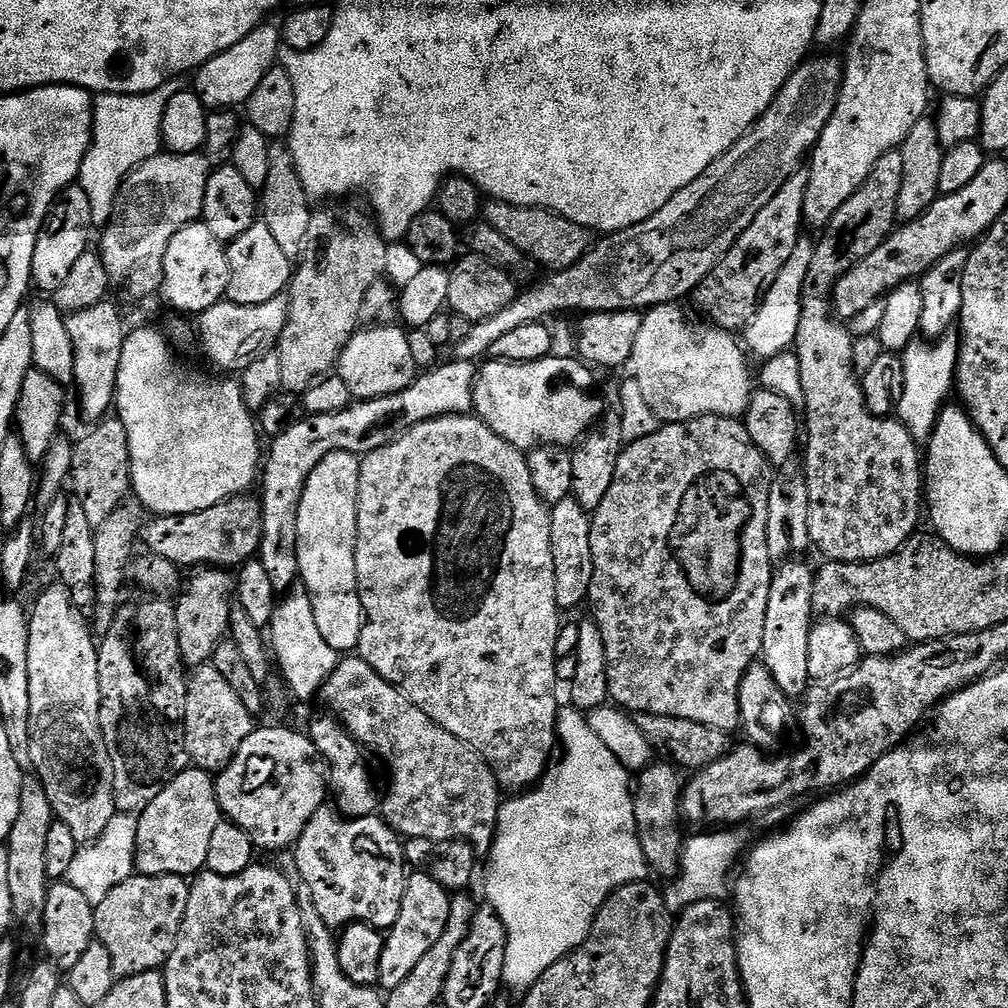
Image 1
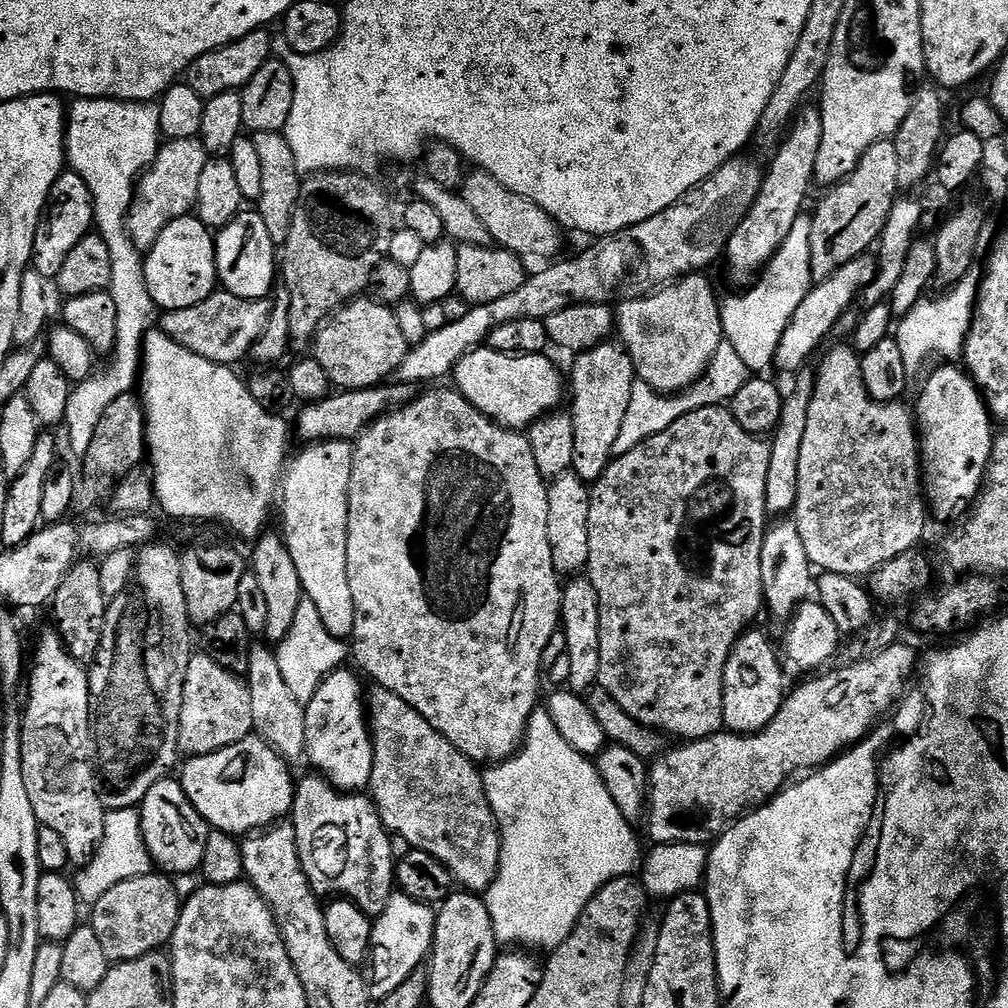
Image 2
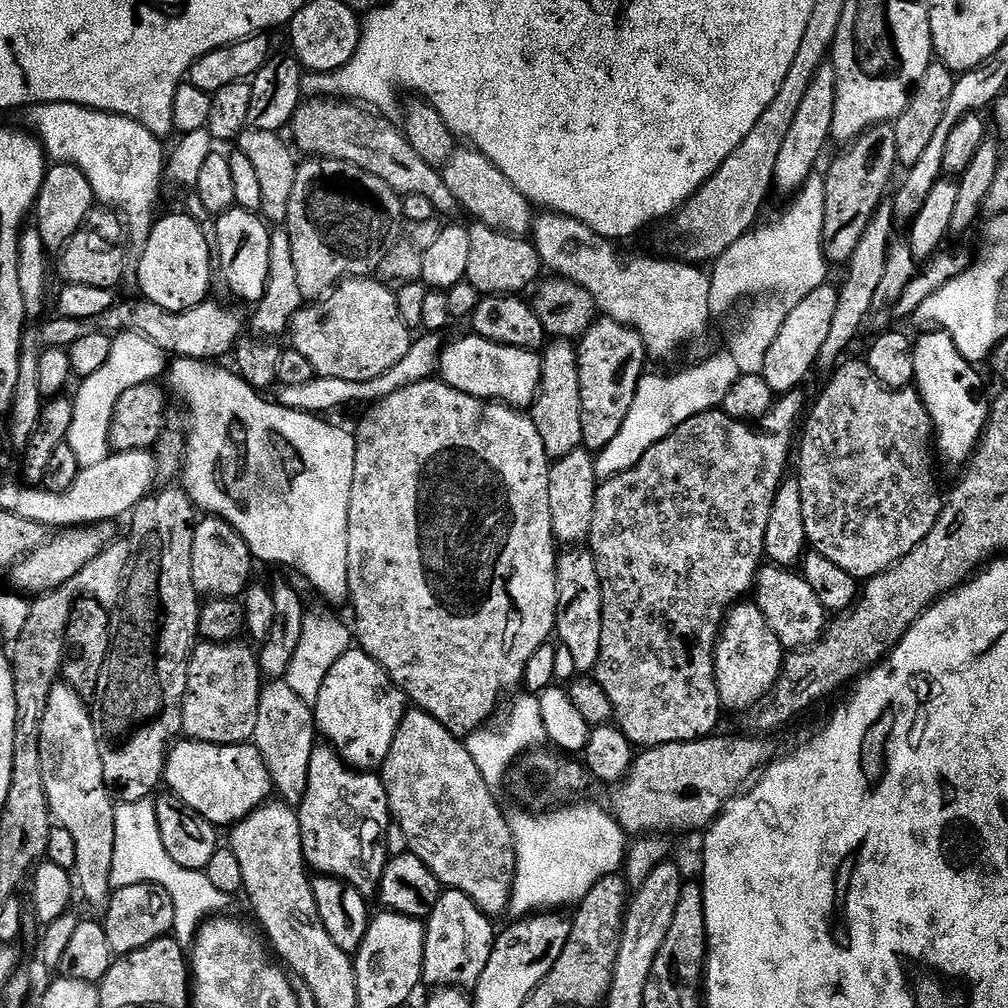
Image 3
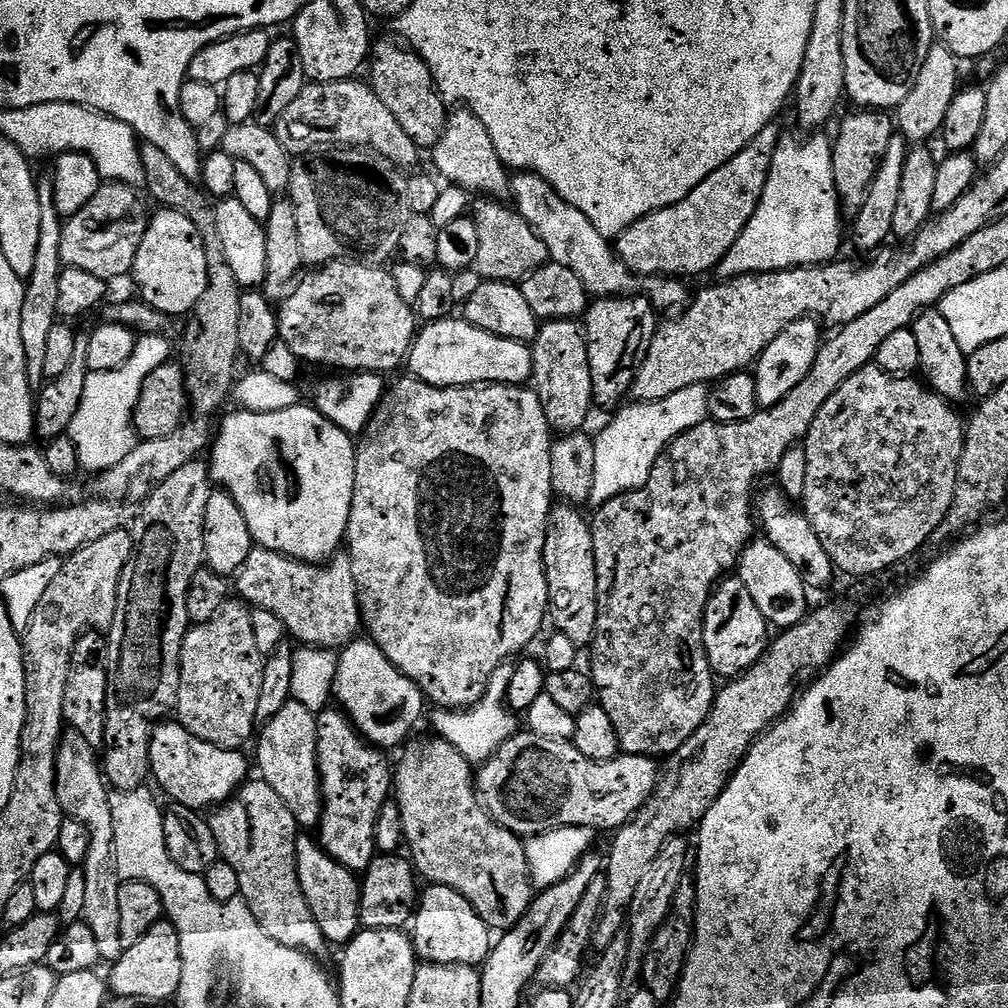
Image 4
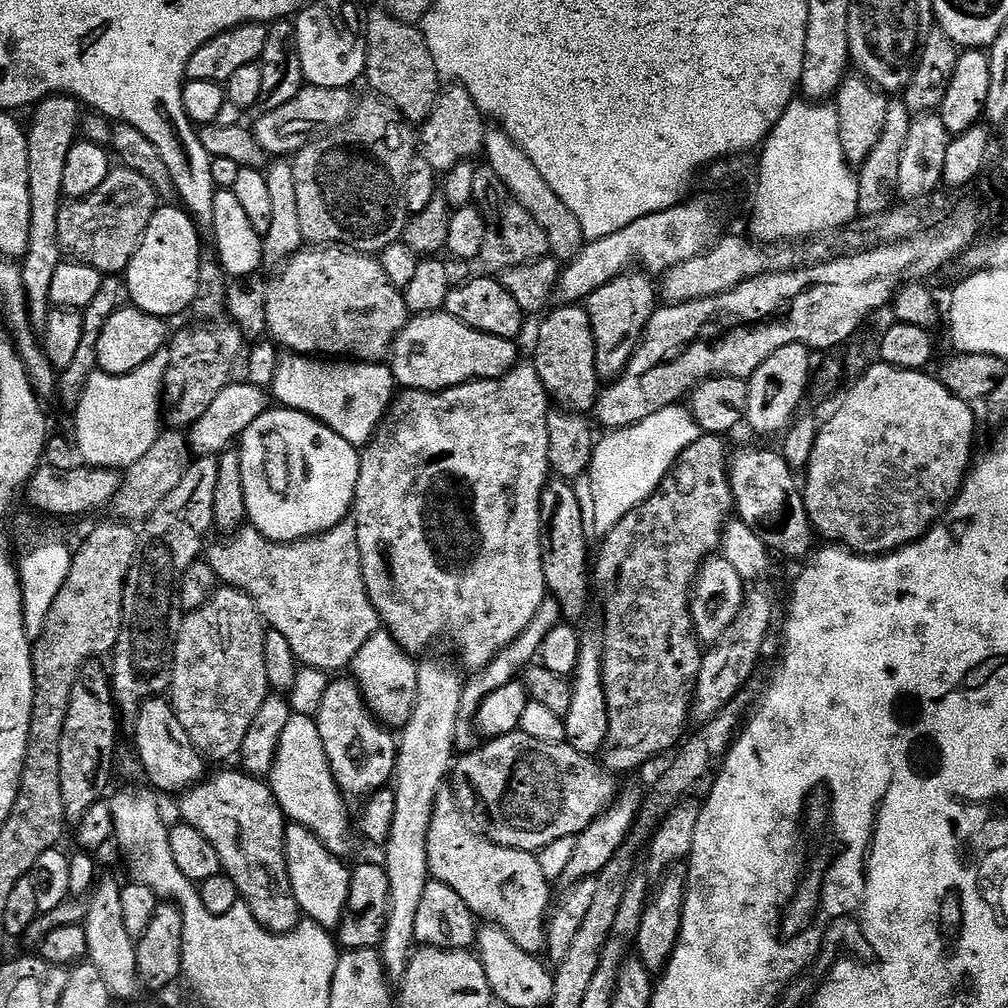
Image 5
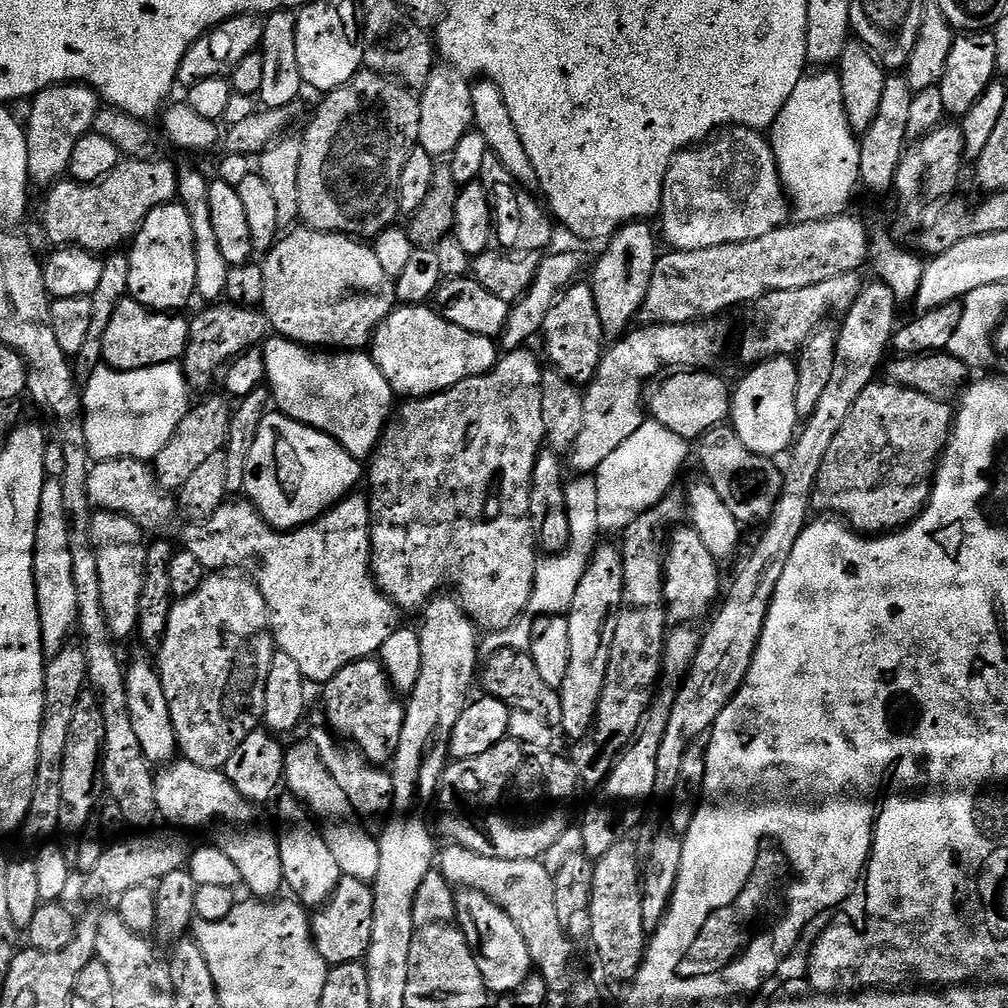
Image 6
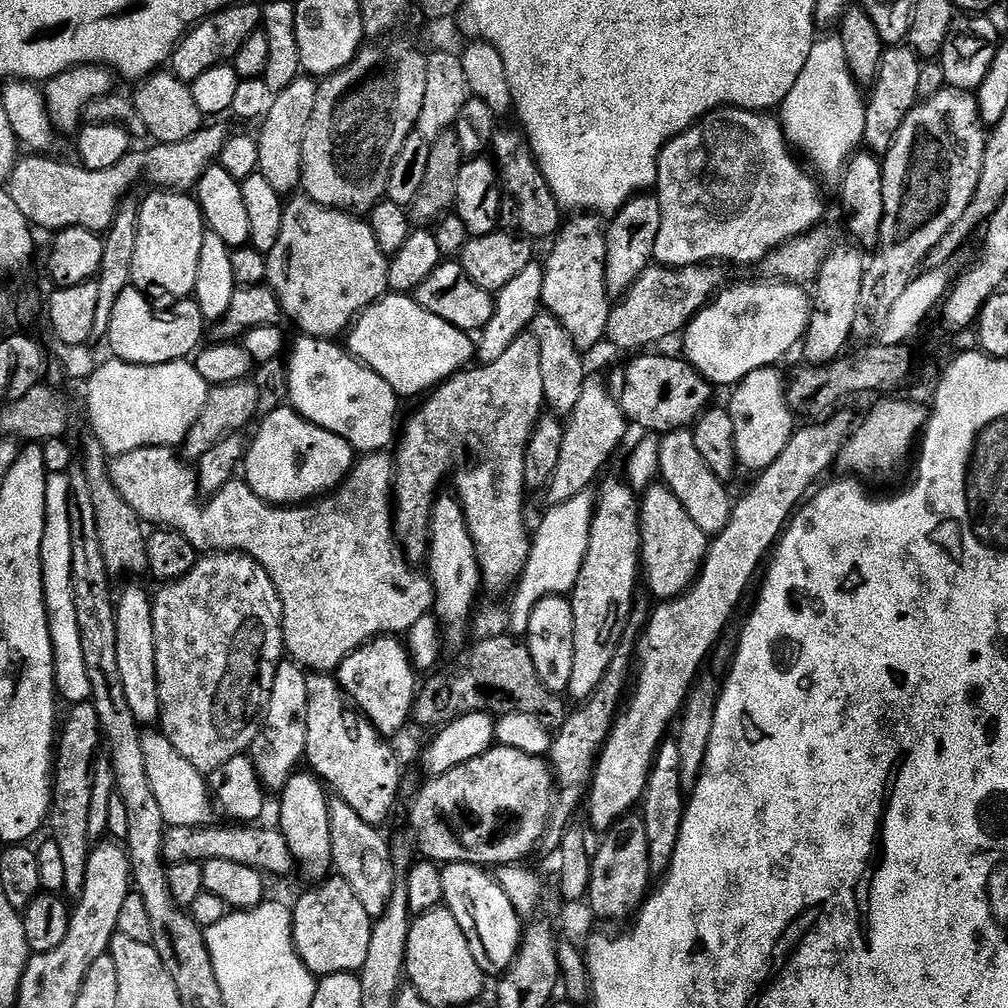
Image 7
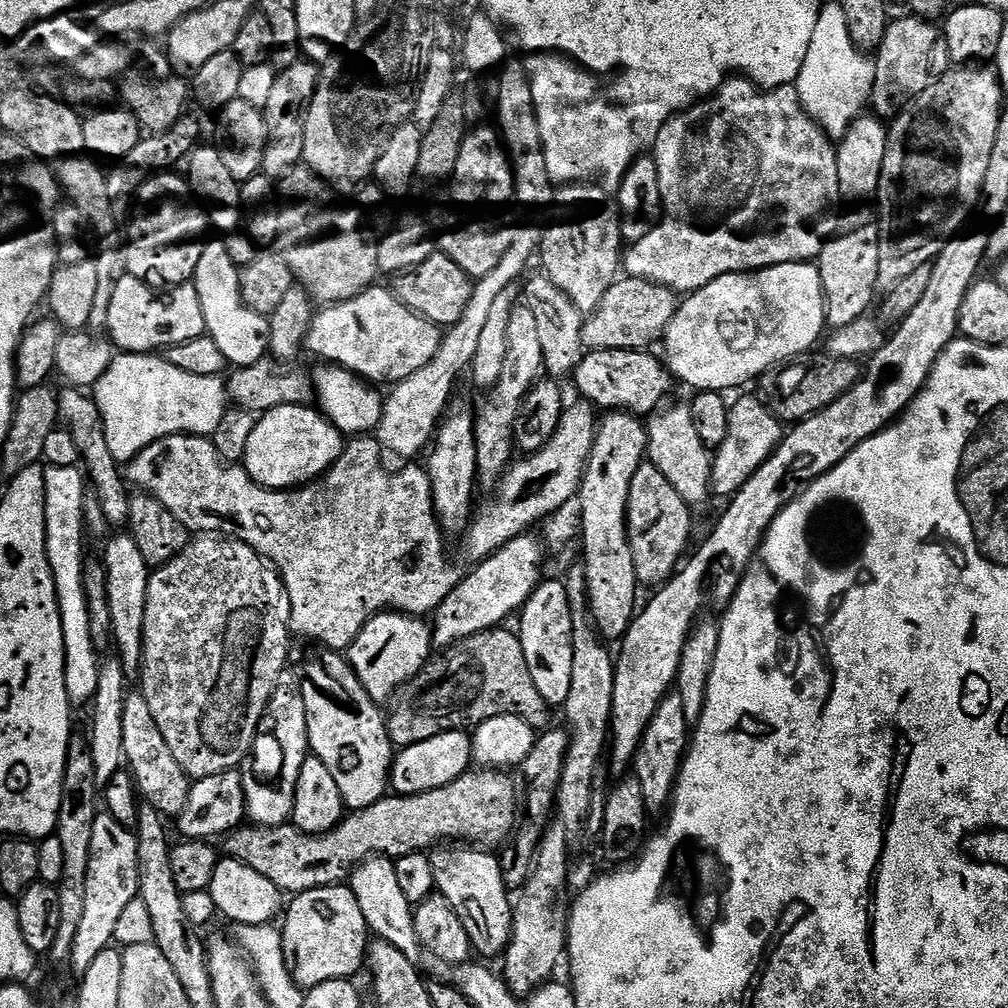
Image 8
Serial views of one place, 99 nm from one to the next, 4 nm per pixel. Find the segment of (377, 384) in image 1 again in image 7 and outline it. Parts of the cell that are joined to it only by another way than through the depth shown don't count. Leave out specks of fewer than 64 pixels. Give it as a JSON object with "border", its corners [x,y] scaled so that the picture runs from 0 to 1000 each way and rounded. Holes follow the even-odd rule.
{"border":[[[294,192],[283,201],[280,212],[280,232],[276,232],[276,241],[272,243],[272,248],[265,250],[266,256],[266,276],[265,283],[270,286],[278,300],[278,309],[283,314],[286,313],[298,324],[297,328],[304,333],[316,333],[318,335],[333,335],[344,330],[348,326],[352,316],[357,311],[364,308],[372,298],[377,297],[386,289],[385,285],[385,259],[380,248],[375,244],[375,236],[371,236],[371,228],[364,217],[348,210],[337,210],[334,206],[320,206],[318,202],[309,197],[303,192]]]}

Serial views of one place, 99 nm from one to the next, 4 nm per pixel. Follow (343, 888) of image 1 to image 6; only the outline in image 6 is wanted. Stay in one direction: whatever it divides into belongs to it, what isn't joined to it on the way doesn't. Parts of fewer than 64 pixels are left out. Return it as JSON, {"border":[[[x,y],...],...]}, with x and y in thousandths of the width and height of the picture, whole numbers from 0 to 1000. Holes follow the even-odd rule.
{"border":[[[376,654],[352,655],[335,665],[320,680],[324,721],[334,731],[348,736],[369,758],[381,760],[388,755],[399,732],[402,695],[398,693]]]}

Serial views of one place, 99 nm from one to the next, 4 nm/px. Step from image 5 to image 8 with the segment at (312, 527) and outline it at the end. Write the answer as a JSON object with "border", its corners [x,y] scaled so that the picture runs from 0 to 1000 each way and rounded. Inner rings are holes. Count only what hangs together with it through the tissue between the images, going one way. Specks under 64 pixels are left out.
{"border":[[[281,401],[255,416],[240,463],[261,484],[290,486],[320,472],[342,443],[342,434],[313,404]]]}

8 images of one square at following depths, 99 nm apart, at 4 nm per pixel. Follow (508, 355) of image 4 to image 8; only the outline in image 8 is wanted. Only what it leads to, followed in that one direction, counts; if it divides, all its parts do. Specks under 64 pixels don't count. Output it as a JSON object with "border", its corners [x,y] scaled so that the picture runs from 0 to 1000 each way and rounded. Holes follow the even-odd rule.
{"border":[[[378,284],[364,286],[359,292],[347,296],[338,302],[328,302],[316,307],[311,313],[310,322],[304,338],[305,348],[318,353],[318,358],[334,362],[351,369],[365,379],[373,377],[389,377],[396,379],[407,375],[413,367],[419,367],[423,359],[427,359],[437,346],[438,329],[434,322],[419,315],[414,310],[409,310],[395,295],[392,289],[385,290]]]}

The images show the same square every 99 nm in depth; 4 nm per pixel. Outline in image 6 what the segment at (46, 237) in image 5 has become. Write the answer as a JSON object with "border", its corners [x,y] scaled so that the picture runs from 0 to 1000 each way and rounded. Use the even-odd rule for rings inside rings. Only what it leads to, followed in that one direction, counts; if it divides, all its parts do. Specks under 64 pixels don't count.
{"border":[[[68,81],[66,83],[51,83],[48,87],[43,87],[34,96],[31,96],[30,104],[32,108],[28,111],[28,123],[26,119],[25,135],[27,137],[27,169],[29,180],[33,184],[40,184],[42,187],[54,183],[60,176],[63,176],[67,169],[69,156],[73,153],[73,146],[81,136],[86,135],[91,130],[91,122],[101,106],[99,94],[95,88],[87,83],[78,81]]]}

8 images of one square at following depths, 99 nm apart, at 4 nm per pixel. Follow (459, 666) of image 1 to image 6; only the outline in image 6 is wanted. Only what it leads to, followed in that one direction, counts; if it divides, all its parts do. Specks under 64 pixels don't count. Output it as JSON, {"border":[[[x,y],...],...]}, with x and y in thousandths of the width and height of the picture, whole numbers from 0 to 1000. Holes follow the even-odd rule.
{"border":[[[523,344],[514,345],[510,349],[500,349],[482,371],[467,373],[441,389],[433,389],[429,393],[414,393],[400,398],[401,401],[392,406],[391,412],[382,421],[377,430],[377,439],[367,453],[363,464],[363,480],[369,483],[364,489],[365,501],[369,503],[369,568],[377,586],[388,592],[390,599],[398,605],[404,605],[414,599],[420,601],[438,586],[440,578],[452,579],[451,590],[457,599],[464,604],[465,611],[473,624],[487,625],[507,621],[526,597],[530,581],[531,565],[534,559],[534,541],[532,528],[528,524],[526,510],[526,486],[528,471],[533,450],[538,447],[540,436],[540,420],[538,419],[538,387],[536,386],[536,370],[538,362],[532,353],[524,349]]]}

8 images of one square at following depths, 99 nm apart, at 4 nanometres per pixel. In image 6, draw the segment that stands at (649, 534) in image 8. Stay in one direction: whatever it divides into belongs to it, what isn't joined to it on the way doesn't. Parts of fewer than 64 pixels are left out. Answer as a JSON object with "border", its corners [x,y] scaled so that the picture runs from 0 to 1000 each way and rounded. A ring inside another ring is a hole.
{"border":[[[675,522],[666,529],[659,553],[659,597],[668,616],[690,617],[687,615],[694,615],[707,606],[716,591],[714,563],[710,560],[713,560],[712,553],[702,545],[700,538],[696,538],[689,524]]]}

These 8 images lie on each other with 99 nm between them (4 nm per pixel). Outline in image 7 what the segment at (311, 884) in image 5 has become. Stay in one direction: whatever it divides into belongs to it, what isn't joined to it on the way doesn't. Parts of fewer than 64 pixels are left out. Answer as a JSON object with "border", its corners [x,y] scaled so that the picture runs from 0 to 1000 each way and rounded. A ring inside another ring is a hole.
{"border":[[[295,764],[290,767],[289,772],[284,776],[284,780],[277,783],[276,790],[278,790],[278,817],[276,816],[276,823],[284,831],[284,835],[288,839],[291,854],[298,856],[299,853],[302,856],[302,865],[310,872],[310,875],[320,874],[330,864],[327,804],[325,803],[326,783],[322,781],[317,771],[309,765]]]}

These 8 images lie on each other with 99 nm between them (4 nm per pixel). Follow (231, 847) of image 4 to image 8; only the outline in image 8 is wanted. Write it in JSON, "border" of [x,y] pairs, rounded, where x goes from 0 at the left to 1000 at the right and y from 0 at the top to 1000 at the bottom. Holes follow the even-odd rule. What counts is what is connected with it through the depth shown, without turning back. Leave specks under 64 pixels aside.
{"border":[[[131,686],[124,689],[121,708],[121,740],[126,765],[130,766],[135,776],[136,787],[141,791],[142,797],[153,800],[153,804],[157,804],[164,812],[174,812],[183,805],[187,795],[188,771],[177,760],[177,756],[173,756],[173,748],[169,748],[169,740],[165,740],[161,732],[161,724],[157,724],[157,716],[153,716],[153,708],[149,708],[149,699],[145,696],[142,687]]]}

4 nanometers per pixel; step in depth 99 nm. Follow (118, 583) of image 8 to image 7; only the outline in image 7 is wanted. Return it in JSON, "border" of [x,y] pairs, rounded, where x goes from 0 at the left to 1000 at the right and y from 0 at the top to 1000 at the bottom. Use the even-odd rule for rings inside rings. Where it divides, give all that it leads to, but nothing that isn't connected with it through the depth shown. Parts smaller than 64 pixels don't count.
{"border":[[[135,577],[115,595],[115,620],[117,621],[117,669],[121,669],[121,686],[125,688],[125,696],[133,704],[133,712],[140,720],[151,720],[159,712],[159,689],[157,688],[157,657],[153,657],[153,609],[149,587],[138,583]]]}

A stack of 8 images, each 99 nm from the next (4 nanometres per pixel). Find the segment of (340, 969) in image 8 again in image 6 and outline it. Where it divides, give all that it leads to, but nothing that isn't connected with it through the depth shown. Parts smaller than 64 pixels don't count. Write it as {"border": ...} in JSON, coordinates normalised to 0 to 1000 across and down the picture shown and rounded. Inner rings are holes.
{"border":[[[338,868],[331,887],[309,906],[310,931],[313,941],[327,958],[360,953],[367,942],[367,926],[371,924],[371,887],[369,877],[354,869]]]}

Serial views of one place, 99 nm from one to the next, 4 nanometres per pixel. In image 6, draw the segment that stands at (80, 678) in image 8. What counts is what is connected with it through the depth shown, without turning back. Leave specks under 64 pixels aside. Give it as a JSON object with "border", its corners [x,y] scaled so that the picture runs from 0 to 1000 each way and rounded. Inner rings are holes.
{"border":[[[59,475],[44,477],[42,498],[38,506],[38,526],[34,542],[34,573],[38,589],[38,609],[42,621],[42,641],[45,652],[57,651],[68,638],[67,630],[73,627],[77,616],[77,589],[73,585],[73,558],[69,558],[69,530],[65,502],[62,498]]]}

